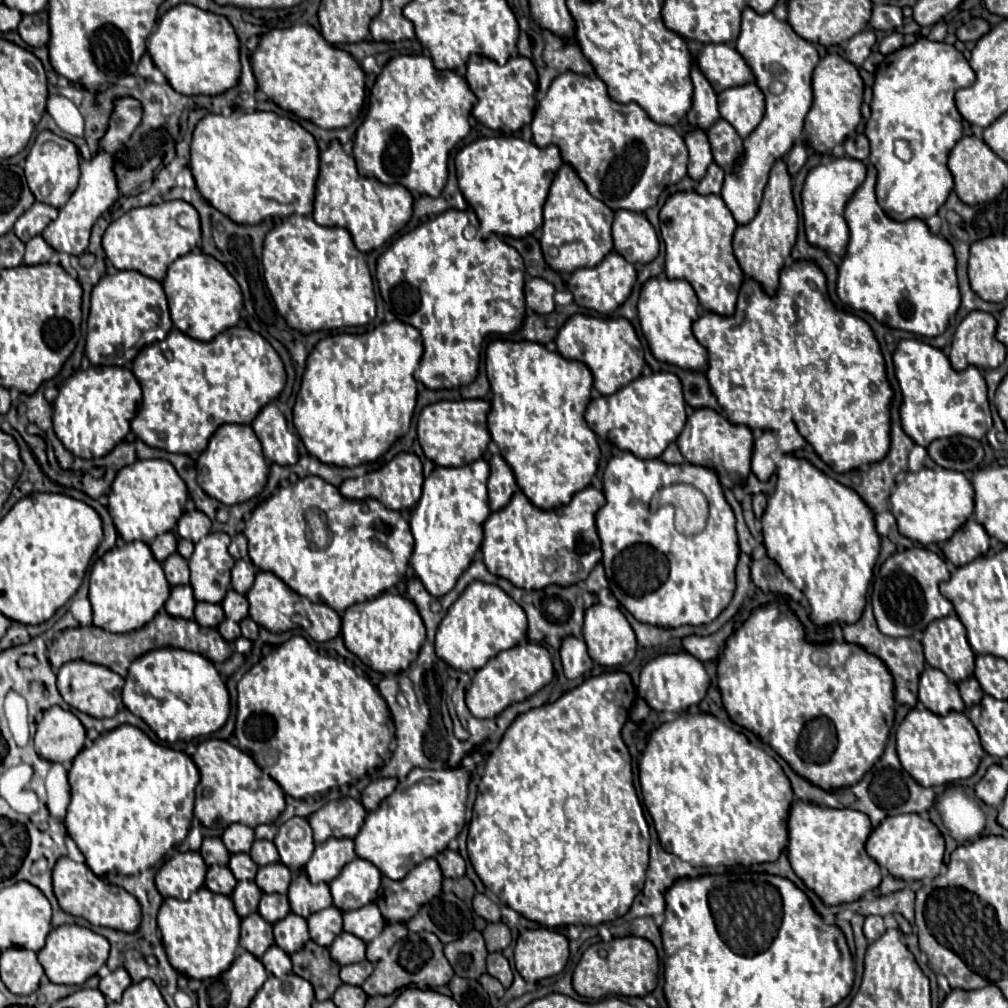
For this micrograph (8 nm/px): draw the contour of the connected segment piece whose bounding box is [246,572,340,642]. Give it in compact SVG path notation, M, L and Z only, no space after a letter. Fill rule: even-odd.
M258 572L252 588L246 592L246 598L250 602L250 618L268 628L270 632L286 632L290 628L304 628L316 642L332 640L340 634L340 616L336 610L332 610L328 604L316 604L288 588L276 574L272 572Z

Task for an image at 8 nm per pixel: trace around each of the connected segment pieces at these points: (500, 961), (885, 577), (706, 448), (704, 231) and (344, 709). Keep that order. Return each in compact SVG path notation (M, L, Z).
M494 952L494 954L488 956L488 974L498 978L504 988L510 988L510 984L512 984L512 970L510 970L510 964L504 958L502 952Z
M908 548L904 552L892 554L880 568L880 578L872 584L872 610L878 622L880 632L886 636L918 636L932 620L948 616L952 612L952 602L946 600L938 584L948 580L950 572L946 562L938 554L926 548Z
M696 408L680 432L676 444L684 458L692 464L700 464L718 472L722 486L732 488L734 484L742 484L750 474L750 458L752 458L752 430L748 426L730 424L728 418L712 408Z
M696 190L674 192L660 210L660 232L666 244L666 276L688 280L700 306L724 316L734 312L738 288L744 280L744 272L732 252L734 230L736 220L718 194L698 194Z
M292 636L254 664L238 682L234 734L240 742L240 750L248 752L286 794L292 798L306 798L324 794L336 786L352 784L372 768L382 766L384 758L390 754L394 724L386 700L368 680L360 678L346 662L312 650L304 636Z

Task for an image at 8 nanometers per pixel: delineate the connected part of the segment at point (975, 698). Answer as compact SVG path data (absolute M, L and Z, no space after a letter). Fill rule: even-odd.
M970 676L964 682L960 682L958 688L960 688L960 696L962 696L962 700L964 700L964 704L968 708L978 704L982 700L982 696L984 696L984 692L982 692L982 688L980 688L980 684L978 684L978 680L974 676Z

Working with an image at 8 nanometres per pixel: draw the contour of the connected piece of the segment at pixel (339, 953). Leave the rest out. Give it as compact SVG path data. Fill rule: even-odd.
M342 932L336 936L336 940L330 946L330 956L340 964L354 964L366 958L366 944L358 936L352 936L350 932Z

